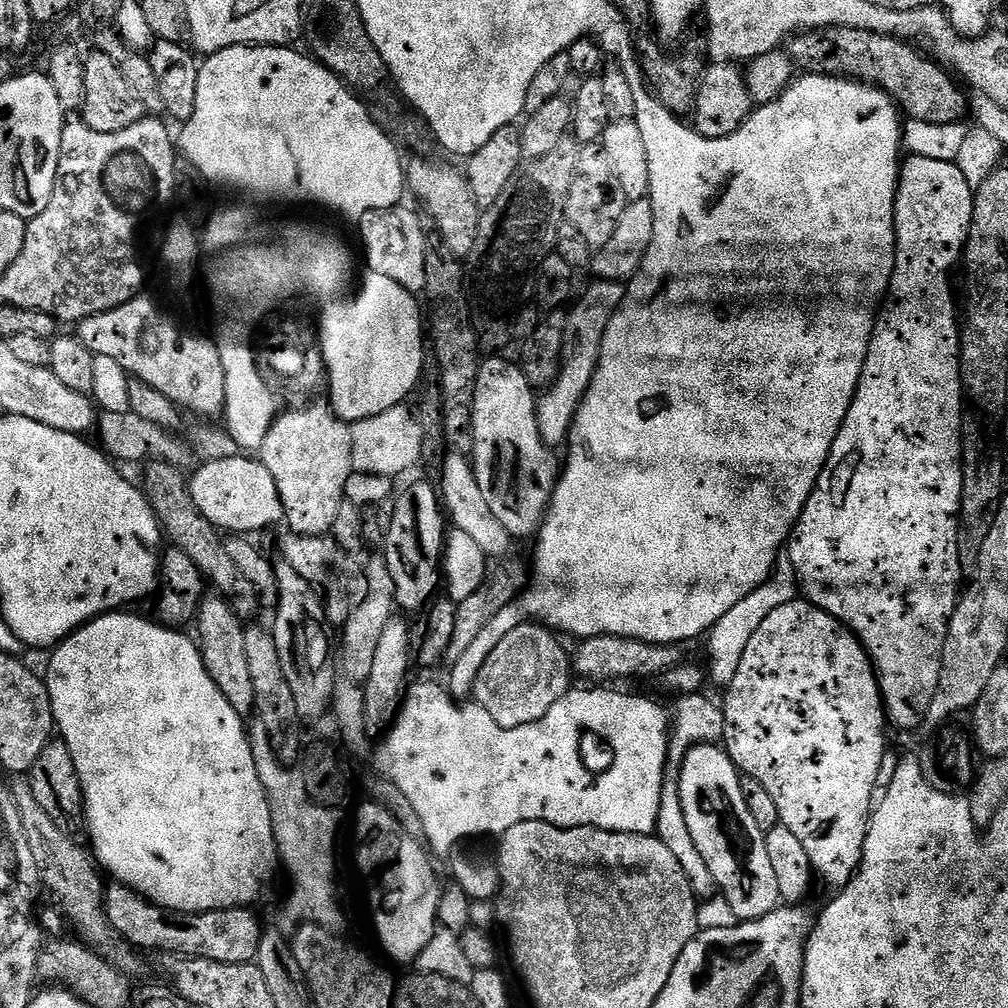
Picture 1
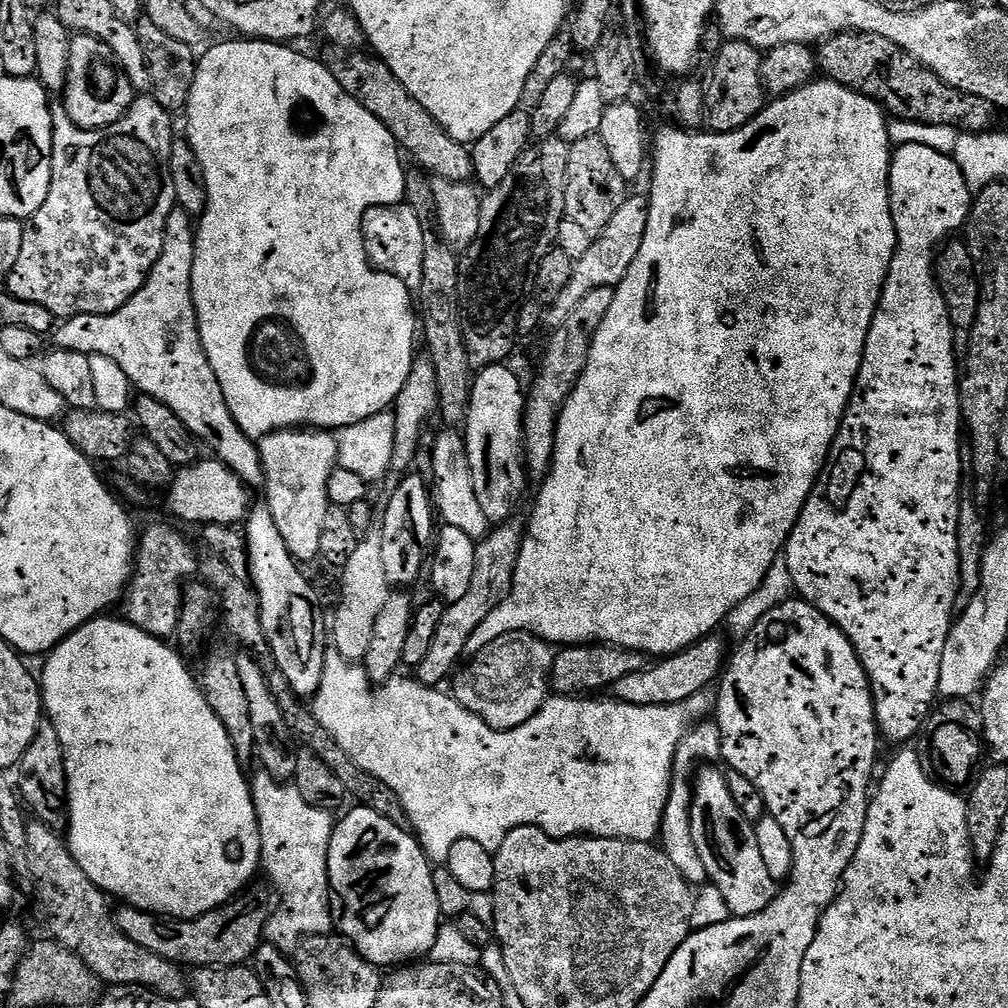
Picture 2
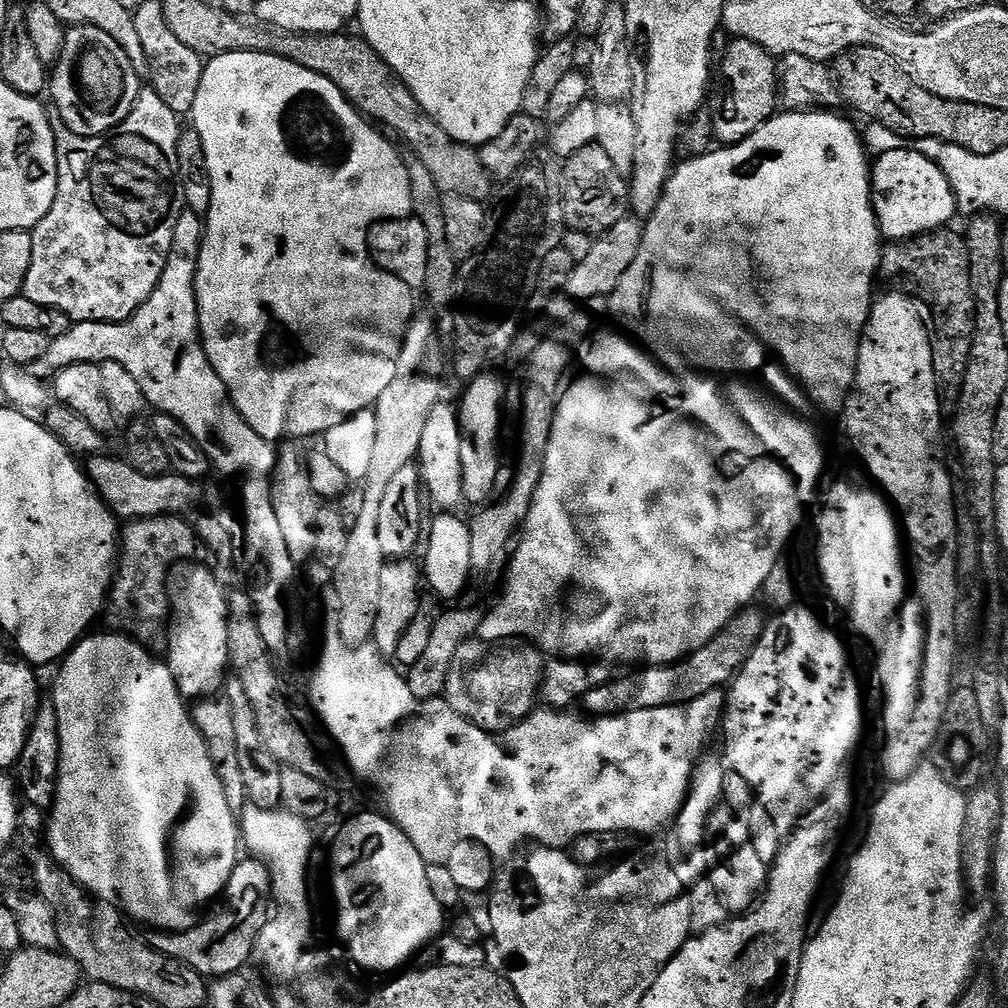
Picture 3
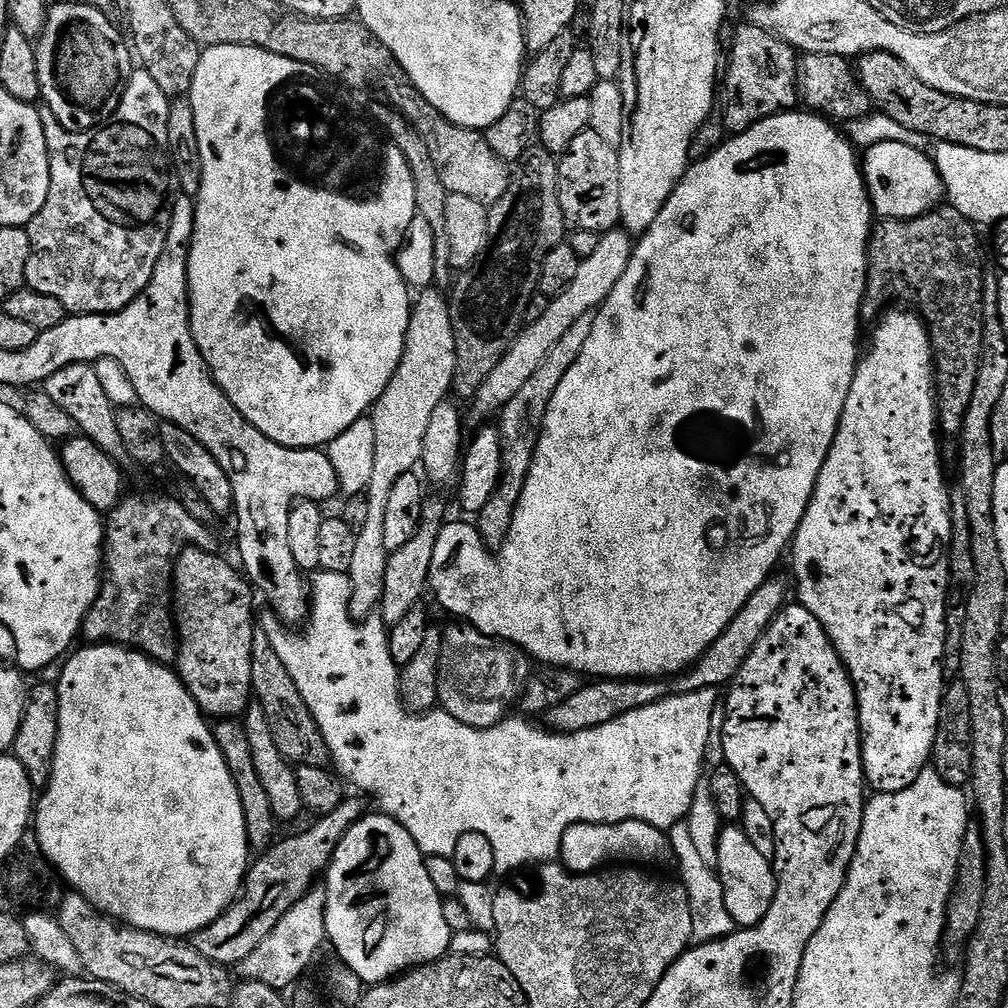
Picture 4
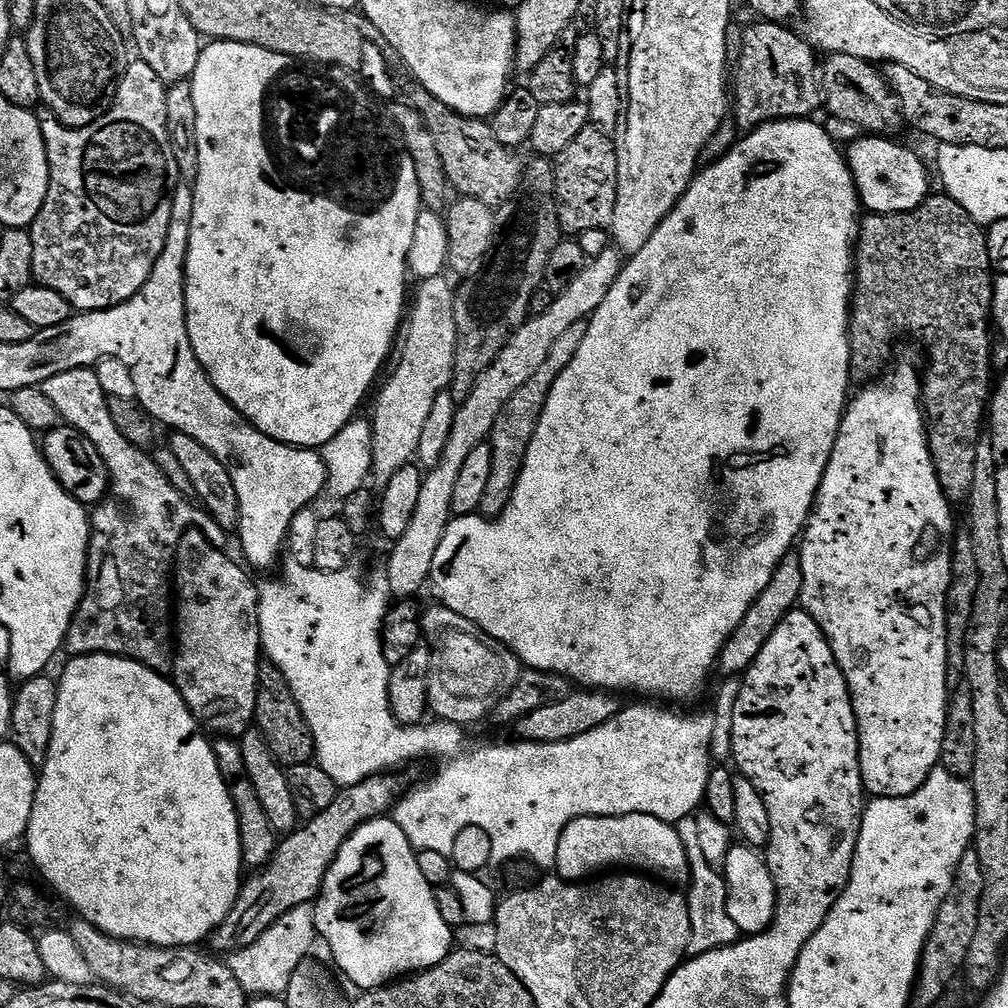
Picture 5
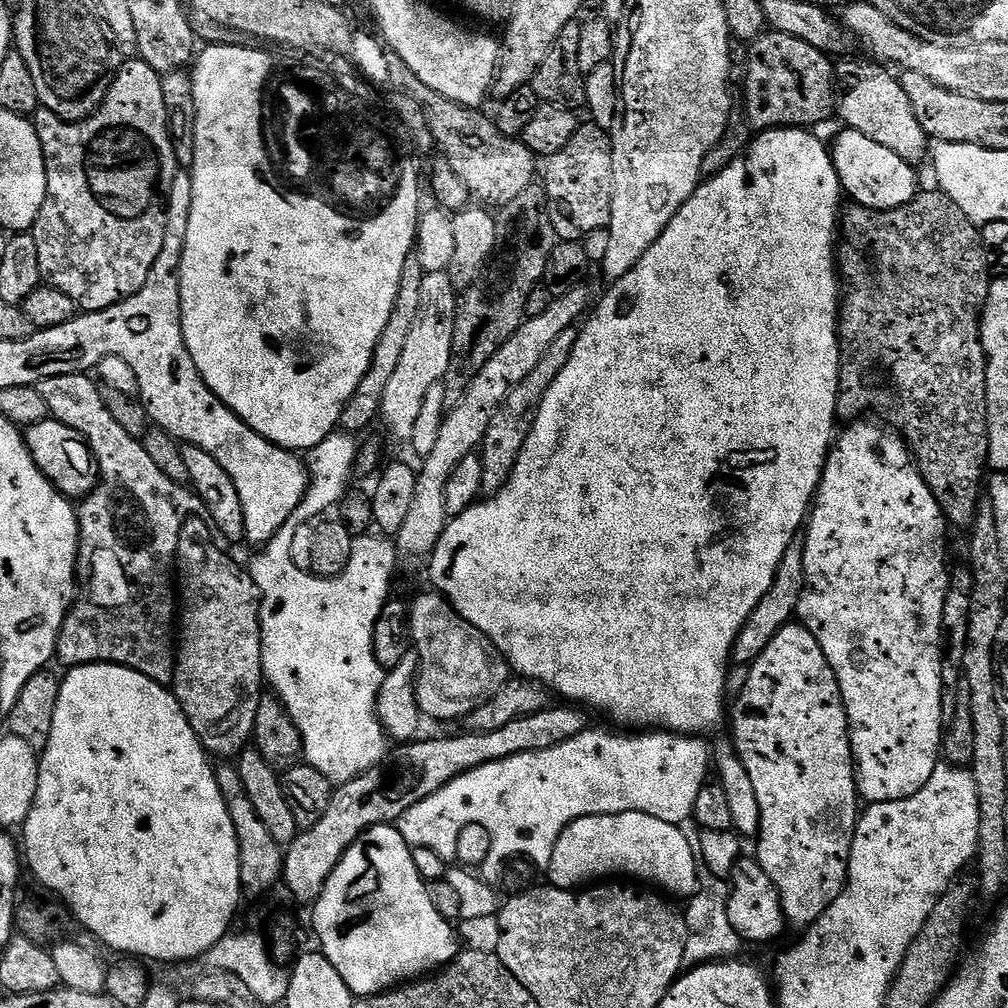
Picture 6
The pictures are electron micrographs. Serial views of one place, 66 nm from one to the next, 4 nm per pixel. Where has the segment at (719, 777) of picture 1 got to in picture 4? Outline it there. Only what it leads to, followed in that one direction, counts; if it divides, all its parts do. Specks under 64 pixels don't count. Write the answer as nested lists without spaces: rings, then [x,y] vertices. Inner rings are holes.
[[[724,826],[718,838],[718,875],[726,898],[726,910],[730,910],[733,925],[740,928],[752,928],[770,910],[776,893],[776,874],[774,864],[769,857],[758,854],[758,849],[746,838],[743,828]]]

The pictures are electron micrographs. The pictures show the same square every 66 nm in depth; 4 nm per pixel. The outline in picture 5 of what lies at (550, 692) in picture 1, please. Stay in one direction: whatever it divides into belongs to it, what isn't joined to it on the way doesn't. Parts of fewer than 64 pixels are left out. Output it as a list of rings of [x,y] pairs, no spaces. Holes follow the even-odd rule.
[[[433,604],[433,608],[423,609],[420,618],[423,639],[432,653],[432,669],[428,675],[431,715],[445,724],[476,724],[491,717],[498,701],[518,682],[522,671],[520,659],[512,652],[501,650],[483,628],[474,626],[473,620],[454,614],[444,604]]]

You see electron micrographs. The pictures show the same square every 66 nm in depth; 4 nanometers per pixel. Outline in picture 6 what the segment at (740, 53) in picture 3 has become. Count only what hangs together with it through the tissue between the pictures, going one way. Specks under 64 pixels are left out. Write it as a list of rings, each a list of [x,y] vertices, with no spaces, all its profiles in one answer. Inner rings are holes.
[[[765,30],[747,45],[748,69],[744,72],[746,120],[757,133],[769,128],[811,129],[828,120],[838,108],[838,85],[834,64],[810,42]]]

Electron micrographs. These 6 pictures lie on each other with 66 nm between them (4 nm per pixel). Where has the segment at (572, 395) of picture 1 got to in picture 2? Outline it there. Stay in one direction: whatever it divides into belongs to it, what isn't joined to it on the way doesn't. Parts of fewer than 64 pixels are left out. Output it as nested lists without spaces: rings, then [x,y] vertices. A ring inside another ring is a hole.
[[[615,288],[590,290],[578,306],[574,306],[563,317],[560,329],[552,336],[548,349],[544,352],[544,361],[540,364],[540,377],[527,389],[524,402],[524,458],[528,466],[528,475],[532,478],[547,476],[552,467],[552,456],[556,445],[556,431],[564,403],[570,398],[574,386],[586,370],[590,358],[590,346],[602,318],[610,311],[614,302]]]

